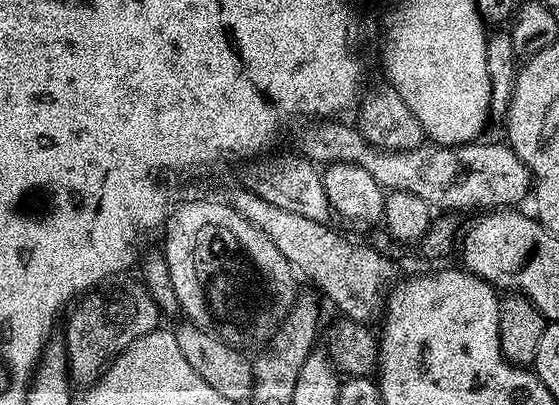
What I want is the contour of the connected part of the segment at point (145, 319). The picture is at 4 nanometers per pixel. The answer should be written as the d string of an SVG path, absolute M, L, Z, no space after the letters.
M143 285L116 290L113 294L100 293L104 292L89 293L75 305L76 311L69 316L68 327L62 335L68 351L68 373L71 381L80 388L94 385L108 371L109 362L130 348L134 340L157 329L162 322L158 304L154 304Z

